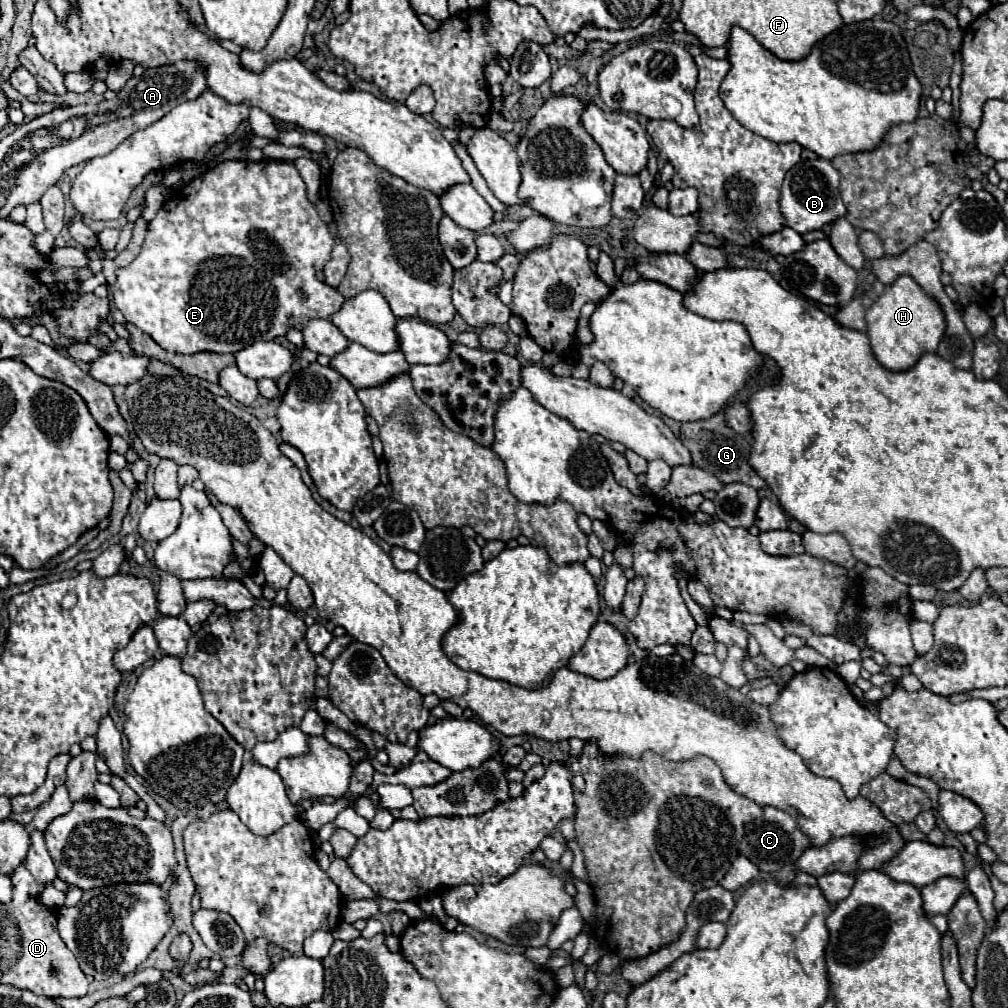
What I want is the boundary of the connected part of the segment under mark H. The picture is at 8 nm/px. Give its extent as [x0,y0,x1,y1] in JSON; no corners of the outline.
[865,276,945,372]

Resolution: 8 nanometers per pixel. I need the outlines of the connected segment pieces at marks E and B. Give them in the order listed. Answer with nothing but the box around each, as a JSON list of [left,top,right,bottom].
[[111,160,345,354],[781,158,847,234]]

